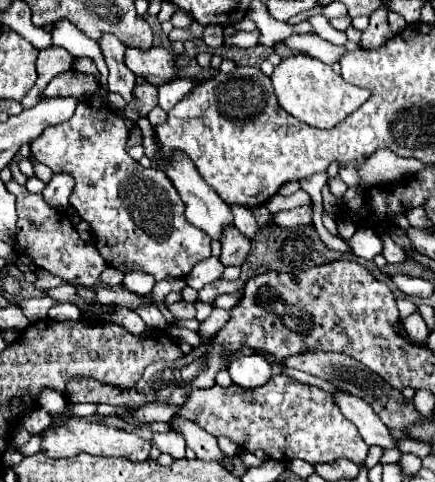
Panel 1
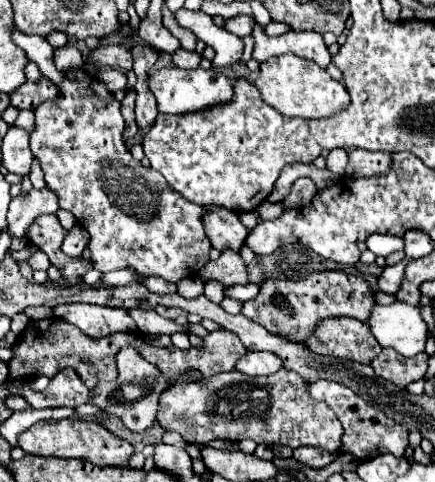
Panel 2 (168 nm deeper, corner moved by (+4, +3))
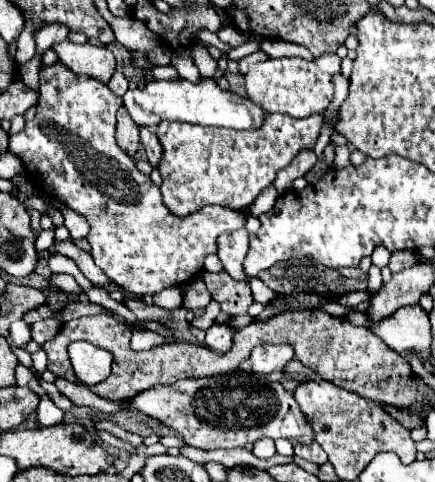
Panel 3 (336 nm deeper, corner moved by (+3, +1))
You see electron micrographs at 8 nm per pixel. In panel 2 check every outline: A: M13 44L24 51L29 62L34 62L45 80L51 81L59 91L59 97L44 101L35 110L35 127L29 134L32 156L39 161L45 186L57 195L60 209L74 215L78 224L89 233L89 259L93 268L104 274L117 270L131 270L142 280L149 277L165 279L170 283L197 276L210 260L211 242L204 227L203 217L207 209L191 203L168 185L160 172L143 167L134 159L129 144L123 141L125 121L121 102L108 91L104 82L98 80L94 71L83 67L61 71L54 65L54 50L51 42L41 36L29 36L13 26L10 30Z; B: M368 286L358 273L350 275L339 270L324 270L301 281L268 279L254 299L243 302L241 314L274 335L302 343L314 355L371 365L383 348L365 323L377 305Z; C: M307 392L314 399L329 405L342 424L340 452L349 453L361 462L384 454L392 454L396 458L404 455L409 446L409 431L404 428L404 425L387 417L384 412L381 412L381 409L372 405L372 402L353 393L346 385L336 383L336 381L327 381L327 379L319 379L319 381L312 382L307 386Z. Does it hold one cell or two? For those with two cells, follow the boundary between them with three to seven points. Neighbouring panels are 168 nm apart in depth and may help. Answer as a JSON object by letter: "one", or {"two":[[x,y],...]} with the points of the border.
{"A":"one","B":{"two":[[364,322],[351,316],[324,317],[315,324],[302,342]]},"C":"one"}

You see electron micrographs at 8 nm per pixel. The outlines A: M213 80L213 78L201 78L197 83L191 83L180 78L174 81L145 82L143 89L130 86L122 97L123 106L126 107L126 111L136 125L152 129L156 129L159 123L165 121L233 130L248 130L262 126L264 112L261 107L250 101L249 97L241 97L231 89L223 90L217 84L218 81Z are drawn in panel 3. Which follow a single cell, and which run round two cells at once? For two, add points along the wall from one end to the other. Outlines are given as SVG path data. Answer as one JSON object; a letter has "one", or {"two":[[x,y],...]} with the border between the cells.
{"A":"one"}

